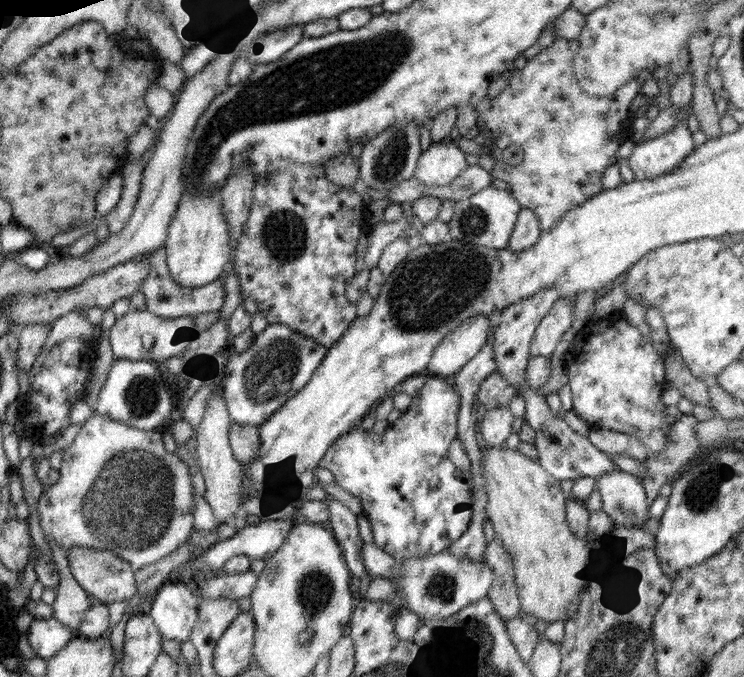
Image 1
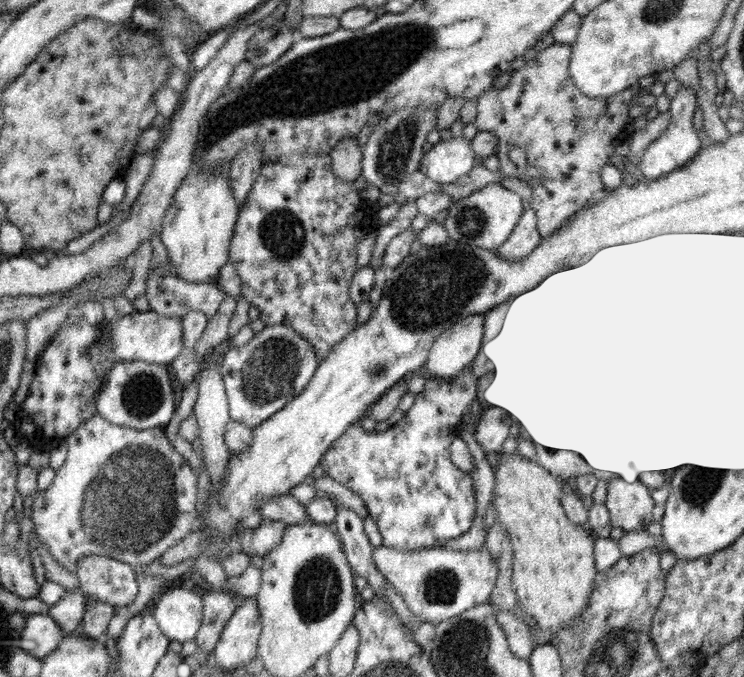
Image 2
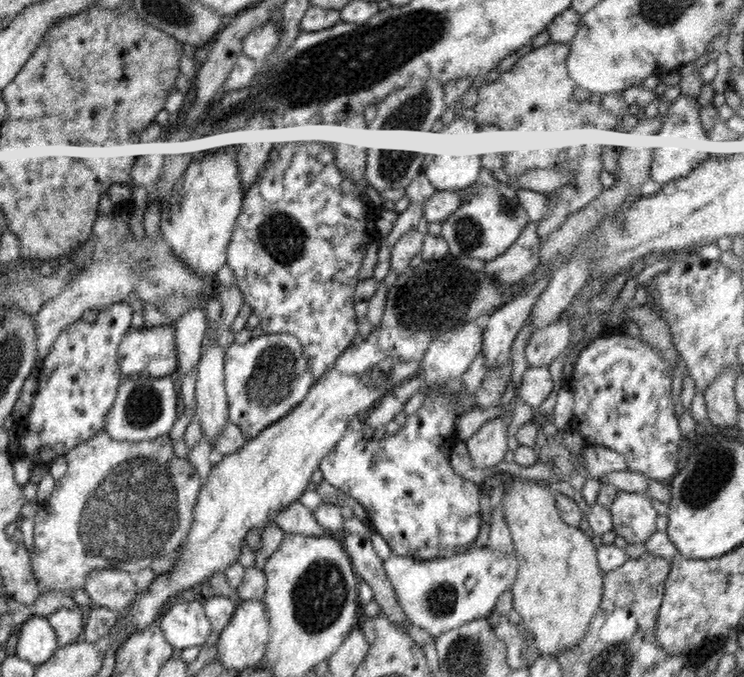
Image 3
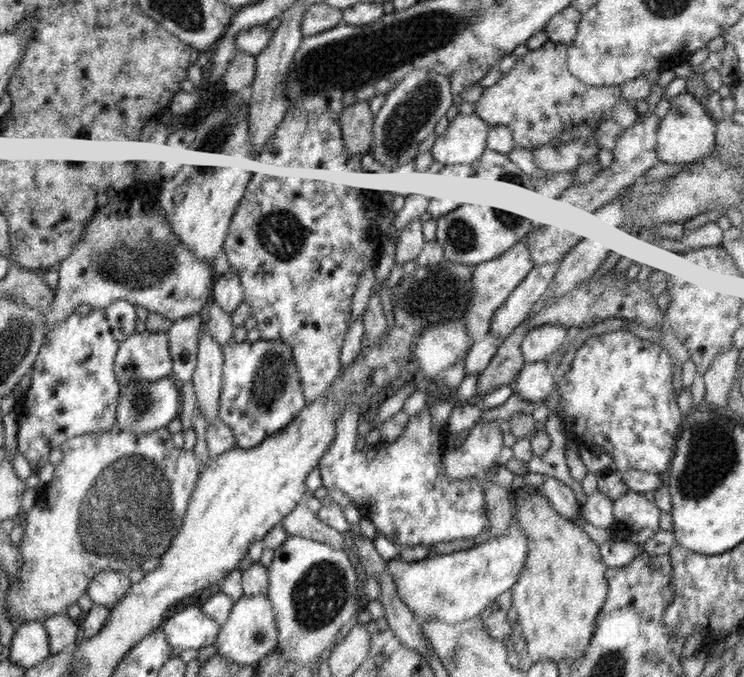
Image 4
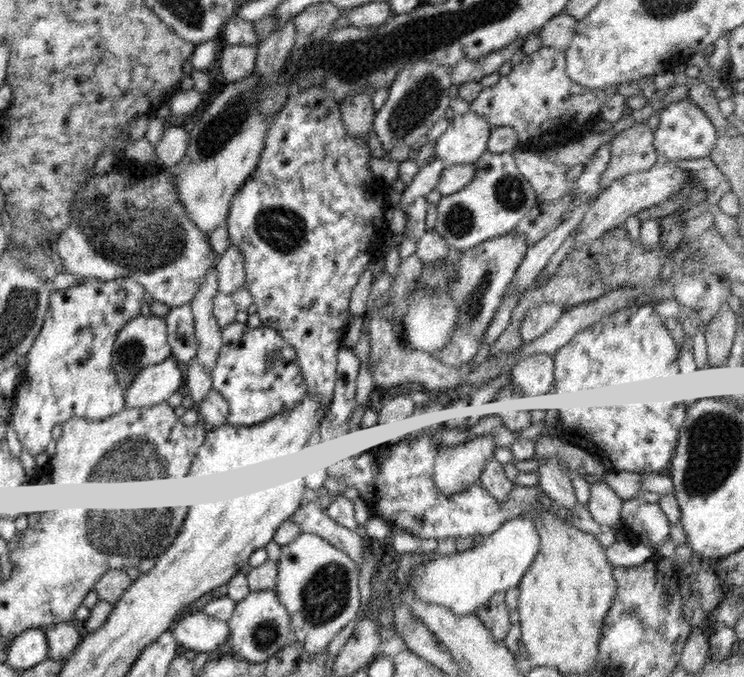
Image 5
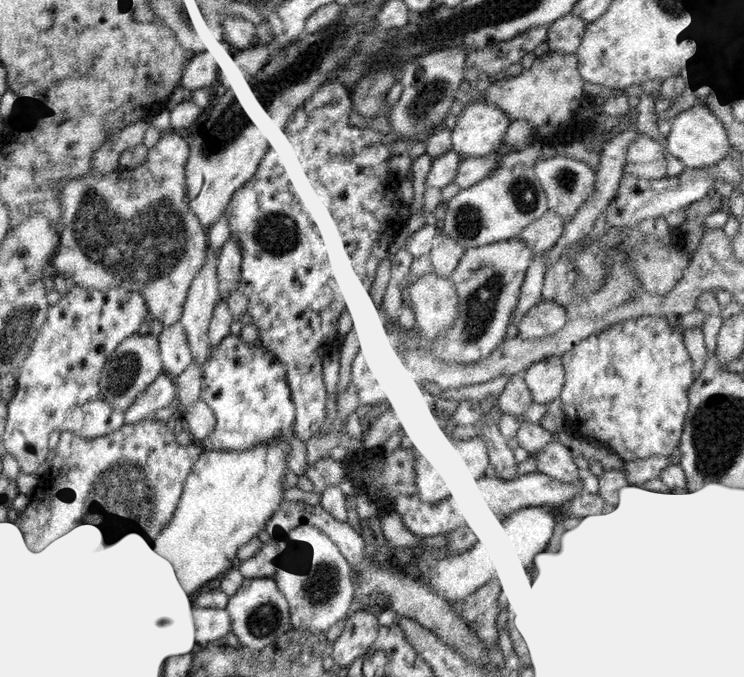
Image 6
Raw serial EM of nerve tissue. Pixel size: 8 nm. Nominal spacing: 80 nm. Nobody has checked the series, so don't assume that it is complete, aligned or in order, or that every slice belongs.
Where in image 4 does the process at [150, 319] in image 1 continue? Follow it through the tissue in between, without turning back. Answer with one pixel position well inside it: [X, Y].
[144, 355]

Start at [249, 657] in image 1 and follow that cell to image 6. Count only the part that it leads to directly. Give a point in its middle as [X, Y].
[260, 614]

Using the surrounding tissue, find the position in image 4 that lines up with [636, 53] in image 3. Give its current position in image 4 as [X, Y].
[638, 44]

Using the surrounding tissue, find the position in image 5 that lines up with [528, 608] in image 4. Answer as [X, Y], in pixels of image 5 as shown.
[531, 607]

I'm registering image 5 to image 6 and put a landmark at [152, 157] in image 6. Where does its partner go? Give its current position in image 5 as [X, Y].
[154, 147]

